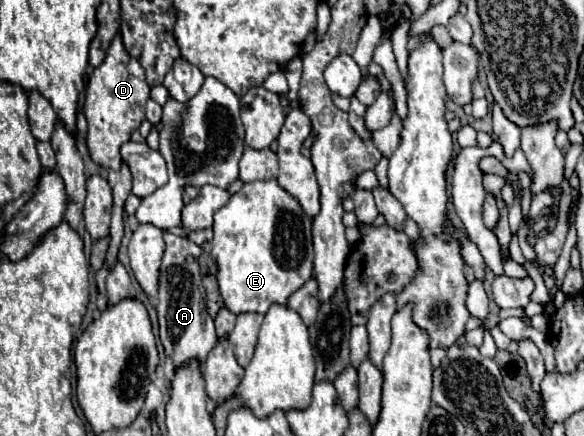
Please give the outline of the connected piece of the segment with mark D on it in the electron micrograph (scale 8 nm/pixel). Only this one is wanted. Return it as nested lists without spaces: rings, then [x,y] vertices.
[[[120,33],[112,39],[104,61],[94,67],[88,85],[86,85],[86,103],[84,103],[84,115],[88,121],[88,149],[92,161],[106,169],[120,169],[122,157],[120,157],[120,145],[124,141],[130,141],[130,135],[134,129],[140,127],[144,121],[144,105],[150,97],[150,87],[144,77],[144,69],[140,63],[130,57],[124,49]]]

